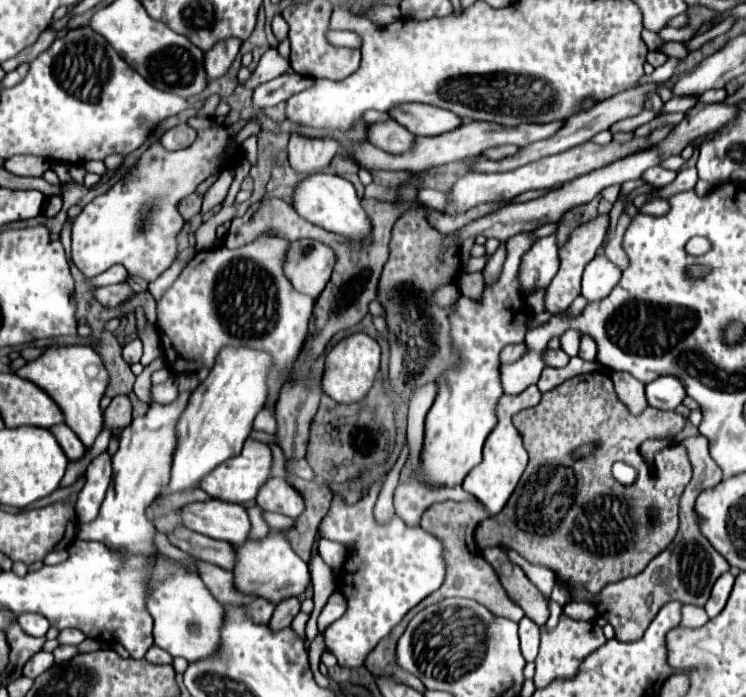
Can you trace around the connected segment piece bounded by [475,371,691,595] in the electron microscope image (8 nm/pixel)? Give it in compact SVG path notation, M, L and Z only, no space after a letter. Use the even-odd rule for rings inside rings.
M595 371L567 379L555 389L543 393L543 399L537 407L523 409L513 415L513 425L523 437L523 445L529 453L529 465L503 511L479 523L475 531L475 543L479 549L515 549L529 563L551 569L567 589L573 589L579 583L589 593L597 595L605 585L641 573L647 567L647 563L673 541L679 527L679 497L691 481L691 463L687 451L683 451L683 447L677 443L669 445L663 451L657 451L653 459L655 471L651 473L649 465L639 453L639 447L649 437L667 437L671 433L681 431L685 425L683 415L675 411L647 407L641 417L633 417L627 411L627 407L617 399L609 375ZM585 443L597 443L599 449L585 459L571 457L573 449ZM615 461L631 463L637 469L639 475L633 485L625 487L613 479L611 465ZM651 507L659 515L659 521L655 525L651 525L651 521L647 519Z

